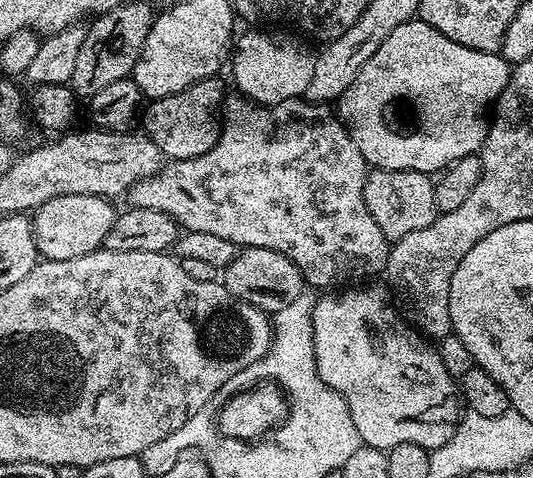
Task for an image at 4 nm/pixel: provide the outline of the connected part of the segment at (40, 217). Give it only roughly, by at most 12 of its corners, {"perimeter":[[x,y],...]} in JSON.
{"perimeter":[[61,195],[30,218],[38,256],[97,251],[117,216],[108,198]]}

